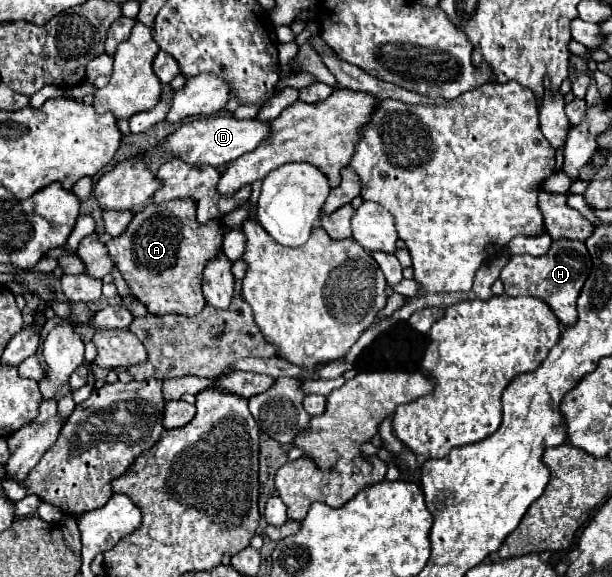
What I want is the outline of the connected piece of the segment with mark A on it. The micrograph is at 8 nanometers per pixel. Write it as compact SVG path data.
M178 198L164 204L152 202L142 208L134 214L126 232L112 238L106 246L122 278L150 314L194 316L206 306L200 288L202 272L206 264L220 254L222 238L224 226L220 220L200 226L200 222L196 222L194 202L190 202L190 198Z

